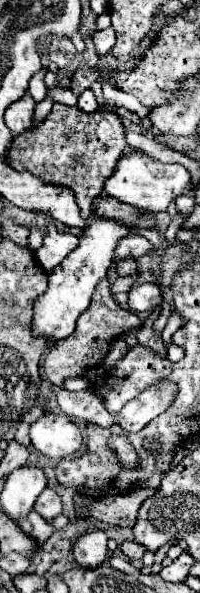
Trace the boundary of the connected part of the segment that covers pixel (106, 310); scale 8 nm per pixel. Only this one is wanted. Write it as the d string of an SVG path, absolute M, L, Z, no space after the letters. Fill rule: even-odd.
M103 279L95 293L93 293L93 299L91 299L91 305L81 313L79 321L77 321L77 329L73 335L69 335L67 339L63 341L57 341L53 345L53 349L47 353L45 357L45 375L47 379L53 383L53 385L61 385L67 377L75 377L75 375L83 375L87 373L89 369L93 369L95 365L99 365L107 351L109 351L109 345L125 331L131 331L131 329L139 329L141 327L141 321L135 313L131 311L123 311L119 307L119 303L113 299L111 291L109 291L109 281Z

